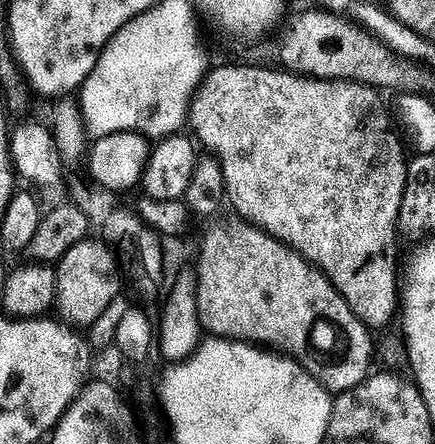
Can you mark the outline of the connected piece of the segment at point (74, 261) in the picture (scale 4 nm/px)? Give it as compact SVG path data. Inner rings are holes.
M86 238L79 242L79 246L71 246L67 254L58 260L55 267L57 269L57 302L56 307L61 308L61 312L66 321L90 326L109 306L113 299L122 295L121 276L113 272L117 268L117 260L113 257L113 252L101 240Z

